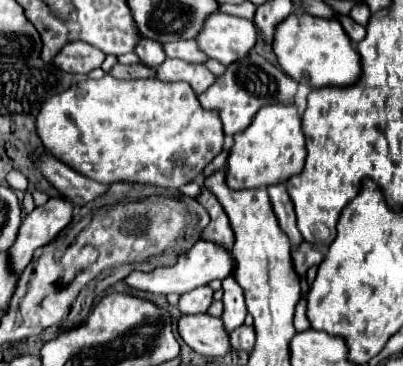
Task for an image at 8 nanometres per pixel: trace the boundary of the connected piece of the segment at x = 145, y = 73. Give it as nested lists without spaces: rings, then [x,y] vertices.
[[[117,63],[109,75],[113,75],[115,79],[145,79],[145,77],[155,77],[155,69],[151,69],[143,63],[137,63],[137,65]]]

